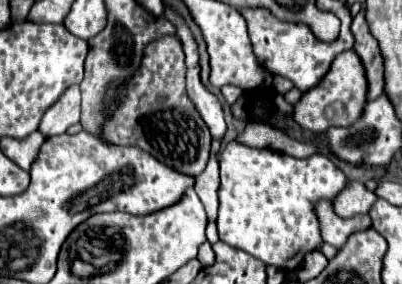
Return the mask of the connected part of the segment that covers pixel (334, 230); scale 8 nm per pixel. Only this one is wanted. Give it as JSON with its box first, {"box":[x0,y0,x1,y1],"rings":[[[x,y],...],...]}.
{"box":[315,200,371,248],"rings":[[[319,200],[315,204],[315,214],[319,220],[319,232],[323,236],[323,242],[335,248],[341,248],[345,240],[349,238],[349,234],[371,228],[371,218],[368,215],[357,215],[347,219],[339,218],[333,212],[329,200]]]}

